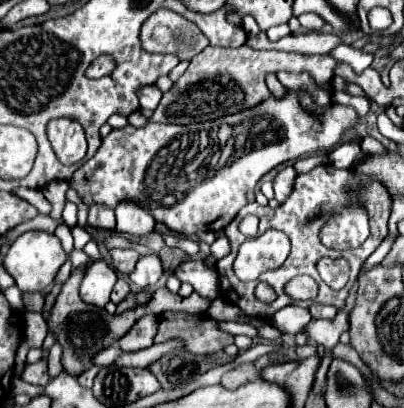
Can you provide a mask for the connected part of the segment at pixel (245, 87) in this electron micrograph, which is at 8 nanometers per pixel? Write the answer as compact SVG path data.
M209 45L207 49L203 49L192 58L189 67L181 77L181 85L177 79L173 87L167 93L163 93L163 99L159 101L151 119L161 123L193 123L193 121L211 121L225 115L233 115L237 111L245 111L267 99L265 77L269 73L279 73L279 71L309 73L321 89L329 91L337 65L339 61L329 55L255 51L249 45L241 45L237 48Z

